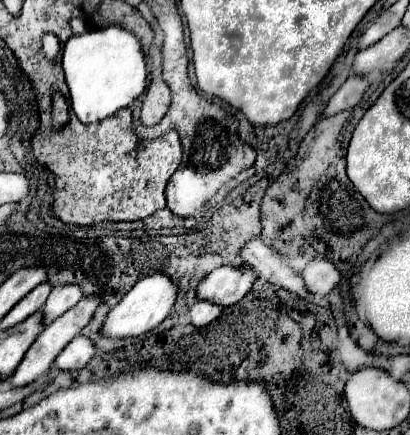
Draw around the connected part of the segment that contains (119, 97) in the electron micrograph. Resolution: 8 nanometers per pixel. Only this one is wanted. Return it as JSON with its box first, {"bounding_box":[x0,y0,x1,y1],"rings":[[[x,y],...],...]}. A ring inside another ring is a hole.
{"bounding_box":[62,25,148,123],"rings":[[[120,25],[72,35],[62,49],[62,65],[70,87],[72,109],[82,123],[96,123],[112,117],[118,109],[130,107],[148,87],[142,43],[134,33]]]}

